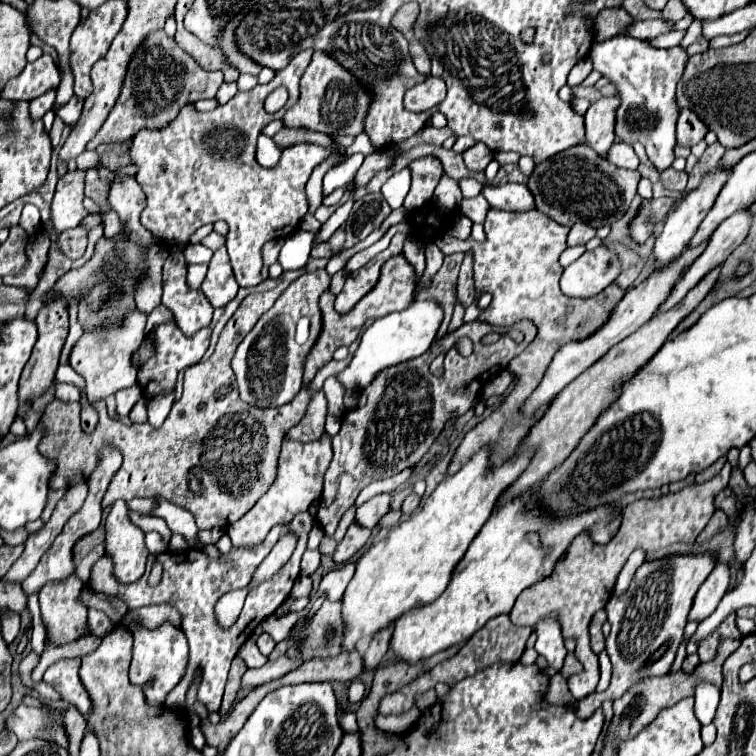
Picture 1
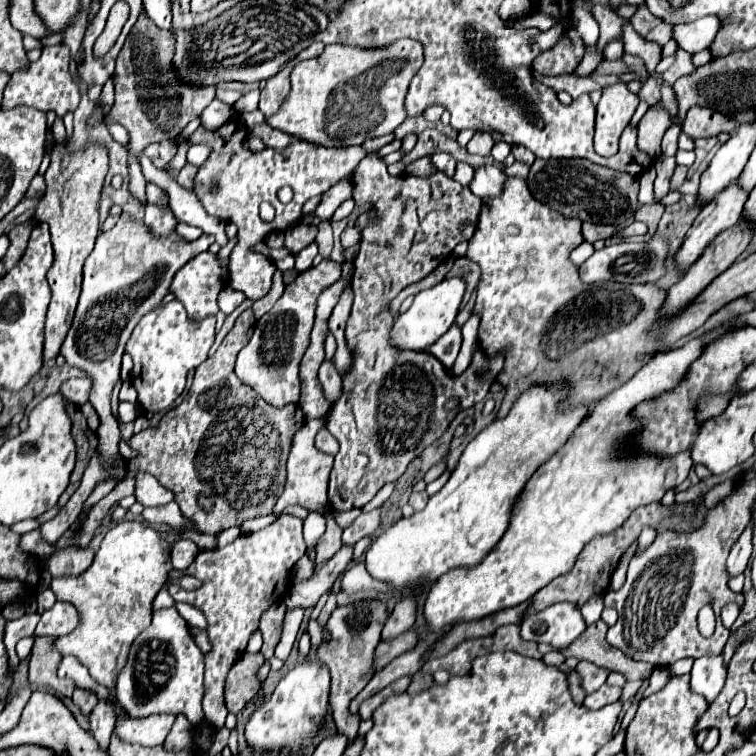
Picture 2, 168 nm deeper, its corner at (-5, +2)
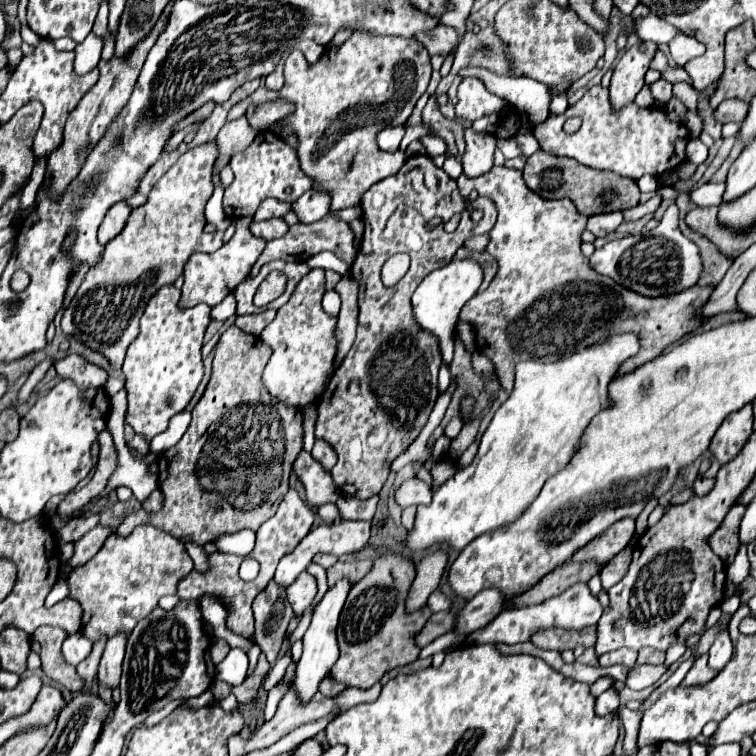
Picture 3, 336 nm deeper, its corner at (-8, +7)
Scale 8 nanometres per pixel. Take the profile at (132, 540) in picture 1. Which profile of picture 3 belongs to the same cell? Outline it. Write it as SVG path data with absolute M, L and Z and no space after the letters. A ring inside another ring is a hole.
M144 524L134 528L128 538L112 534L102 550L86 564L74 568L66 580L70 584L70 598L76 598L84 610L82 632L96 642L96 636L114 636L120 628L130 632L158 606L160 596L176 594L178 582L192 570L192 558L184 552L180 540L160 528Z

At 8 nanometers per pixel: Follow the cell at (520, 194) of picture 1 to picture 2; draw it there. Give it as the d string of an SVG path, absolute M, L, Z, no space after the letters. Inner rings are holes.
M483 165L475 171L475 179L471 181L469 189L473 195L485 199L485 197L499 197L503 191L503 183L507 181L507 175L495 167L495 165Z

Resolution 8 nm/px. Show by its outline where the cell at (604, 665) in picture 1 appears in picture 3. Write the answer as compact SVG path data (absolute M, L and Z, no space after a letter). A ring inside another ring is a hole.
M634 666L628 674L628 688L632 690L644 690L660 680L660 676L666 672L666 666Z

